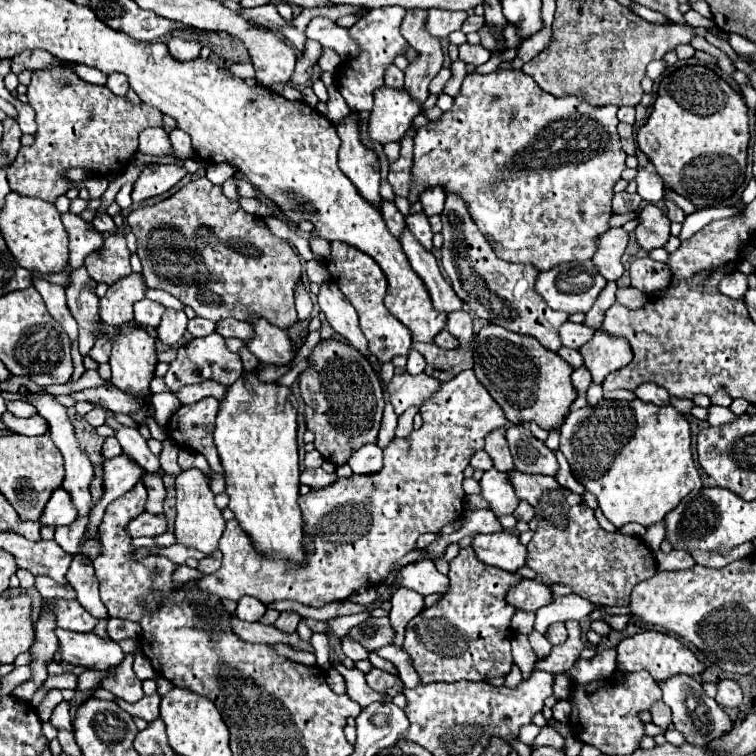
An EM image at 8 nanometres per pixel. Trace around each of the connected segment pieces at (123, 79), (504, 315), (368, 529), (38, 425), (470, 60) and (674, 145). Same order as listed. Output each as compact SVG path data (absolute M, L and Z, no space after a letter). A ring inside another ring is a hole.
M111 74L109 76L109 80L107 80L107 88L113 92L113 94L117 94L117 96L125 96L127 94L127 90L129 90L129 84L127 84L127 76L123 76L123 74Z
M449 194L445 202L443 218L443 258L441 264L451 278L451 286L455 294L467 304L467 308L477 316L491 324L499 324L511 332L527 334L537 338L547 350L557 352L561 348L559 342L559 326L569 320L569 314L551 310L539 294L535 294L535 278L539 270L527 264L511 264L495 256L491 244L479 232L475 222L471 220L461 198Z
M465 370L461 374L457 374L455 378L451 378L449 382L445 382L421 408L419 408L421 416L423 416L423 426L415 432L411 432L409 438L395 438L385 450L385 468L377 474L371 474L371 476L357 476L353 474L351 478L339 478L335 484L327 486L327 488L321 488L321 490L311 490L309 494L305 496L299 496L299 508L301 508L301 514L303 514L303 548L307 550L307 564L303 568L299 568L299 574L297 576L287 576L287 562L279 562L277 558L259 558L259 554L255 554L255 546L251 546L251 538L247 538L247 532L239 526L239 522L235 520L229 520L227 522L227 528L219 540L219 550L223 552L223 564L221 568L211 574L211 576L203 576L201 580L195 580L195 582L189 582L189 584L195 584L197 588L201 588L203 592L211 592L211 594L217 594L219 598L229 598L229 600L239 600L243 596L253 596L257 600L261 600L263 604L269 604L269 602L275 602L275 600L295 600L295 602L301 602L305 606L313 606L313 608L321 608L329 602L337 602L337 600L347 600L353 592L361 592L361 590L367 590L367 588L375 588L379 582L385 580L385 576L389 574L389 570L393 568L393 564L405 556L407 552L411 552L415 548L415 542L421 534L425 532L439 532L443 526L447 526L449 522L453 520L459 520L461 512L463 512L463 500L465 500L465 492L461 488L461 482L463 482L463 470L469 466L469 460L471 456L481 450L485 446L485 436L491 432L491 430L497 430L497 428L503 428L507 424L507 418L503 418L503 410L501 406L491 398L491 394L485 390L485 386L481 386L481 382L477 382L477 376L473 370Z
M5 412L3 414L3 422L9 426L11 432L17 432L17 434L27 434L27 436L39 436L39 434L45 434L49 432L49 426L47 422L37 414L33 418L15 418L11 412Z
M469 42L459 46L459 58L463 62L467 62L467 64L475 64L475 66L485 64L489 60L489 56L491 56L491 52L487 48L483 48L483 46L473 46Z
M701 64L677 66L661 80L653 112L637 132L637 144L657 174L699 208L721 206L743 186L749 138L745 100Z

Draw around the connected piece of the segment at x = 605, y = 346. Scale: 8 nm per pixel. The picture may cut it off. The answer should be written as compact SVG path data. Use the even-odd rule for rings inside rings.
M595 330L593 338L579 350L585 366L593 374L593 382L603 382L609 372L627 366L633 358L631 346L625 338L613 338L605 330Z

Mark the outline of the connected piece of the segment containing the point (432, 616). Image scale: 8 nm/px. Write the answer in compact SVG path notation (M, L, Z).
M471 546L461 548L449 564L449 592L409 622L403 648L411 654L423 684L457 680L479 682L493 676L507 676L513 668L511 618L517 608L509 606L505 596L509 588L523 578L515 572L479 562Z

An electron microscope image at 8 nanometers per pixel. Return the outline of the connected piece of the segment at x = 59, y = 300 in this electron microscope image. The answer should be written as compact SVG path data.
M31 278L31 282L33 282L35 290L43 296L49 314L65 328L69 338L75 340L77 338L77 322L75 322L75 318L71 318L71 312L67 310L67 300L65 300L63 288L57 284L51 284L43 278Z

